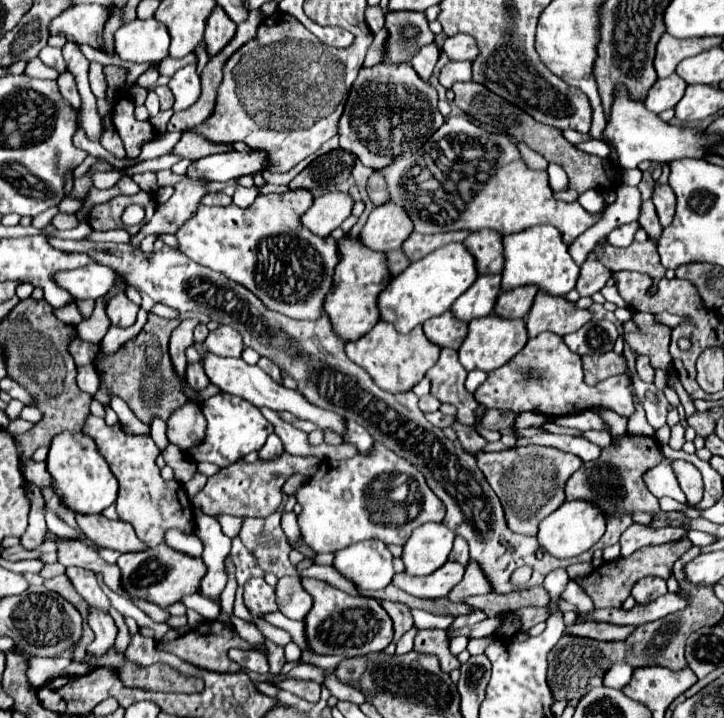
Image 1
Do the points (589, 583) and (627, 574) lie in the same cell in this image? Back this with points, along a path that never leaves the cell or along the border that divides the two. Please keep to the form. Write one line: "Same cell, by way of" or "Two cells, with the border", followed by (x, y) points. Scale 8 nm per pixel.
Same cell, by way of (609, 587)

